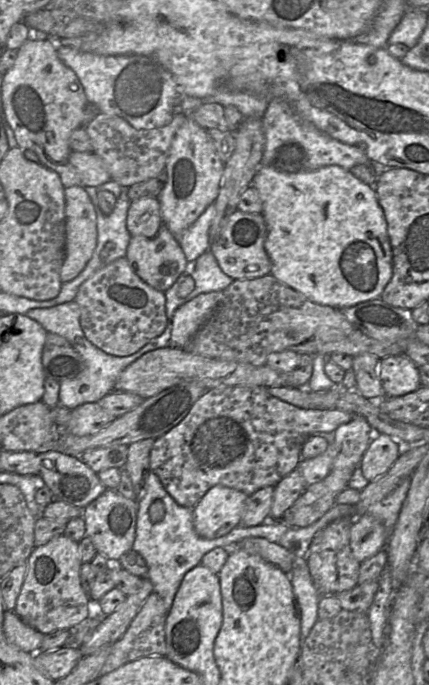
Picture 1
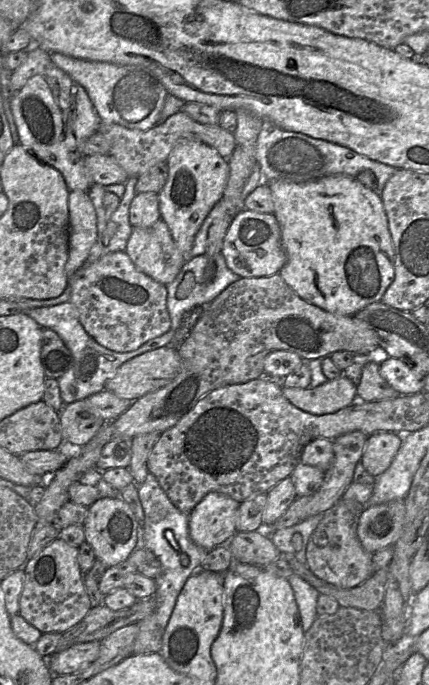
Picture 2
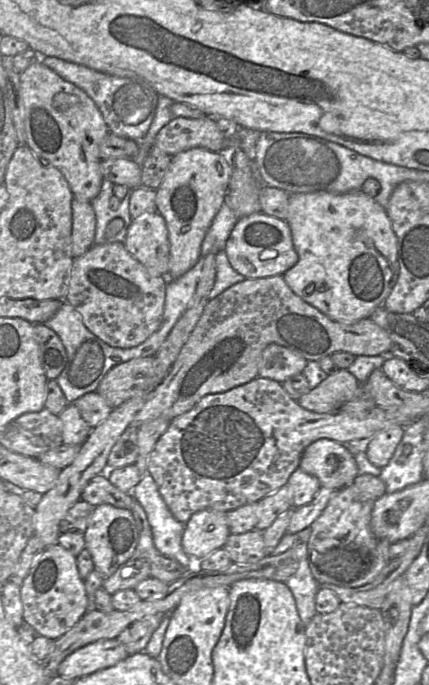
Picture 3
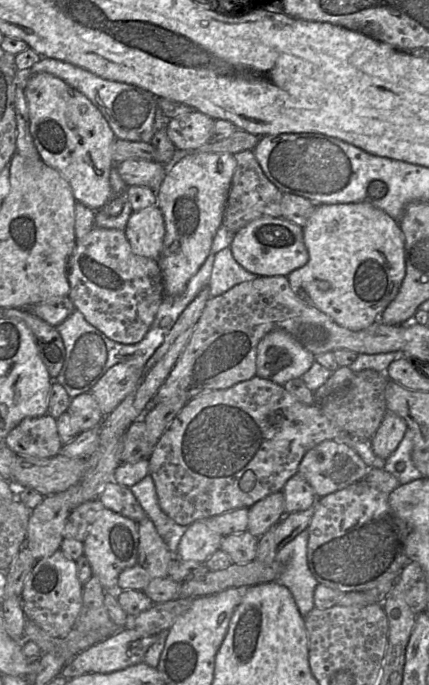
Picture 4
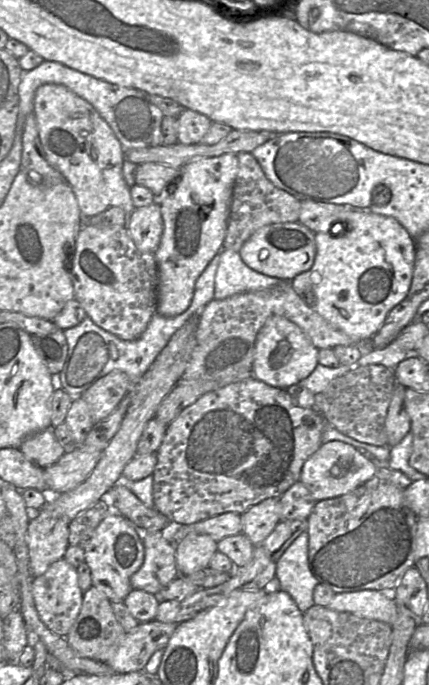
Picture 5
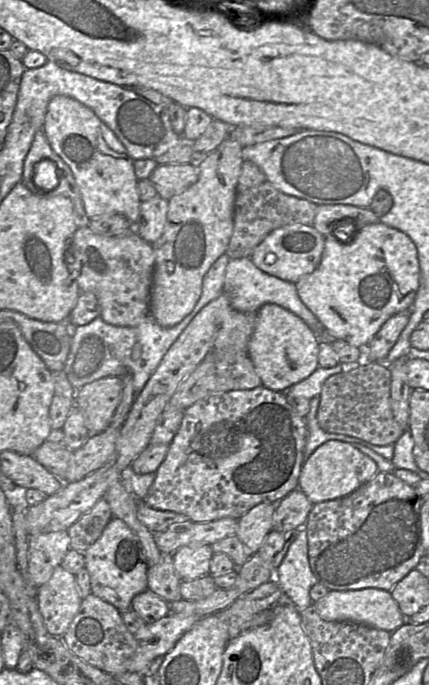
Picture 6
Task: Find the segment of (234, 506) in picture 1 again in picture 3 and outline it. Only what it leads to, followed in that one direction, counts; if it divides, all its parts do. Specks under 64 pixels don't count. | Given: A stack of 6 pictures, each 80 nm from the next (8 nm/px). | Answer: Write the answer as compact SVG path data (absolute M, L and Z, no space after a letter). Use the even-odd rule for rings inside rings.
M202 510L194 513L185 524L182 548L190 557L202 559L223 548L230 535L226 513Z

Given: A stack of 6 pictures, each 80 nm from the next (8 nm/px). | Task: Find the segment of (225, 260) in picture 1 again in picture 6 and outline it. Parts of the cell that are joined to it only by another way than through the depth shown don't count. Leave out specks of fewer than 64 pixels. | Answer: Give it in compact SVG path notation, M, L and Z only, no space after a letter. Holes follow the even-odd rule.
M291 224L273 230L263 241L256 246L250 256L257 268L263 272L276 276L282 280L296 283L304 275L312 273L319 265L325 245L325 236L319 233L312 225Z

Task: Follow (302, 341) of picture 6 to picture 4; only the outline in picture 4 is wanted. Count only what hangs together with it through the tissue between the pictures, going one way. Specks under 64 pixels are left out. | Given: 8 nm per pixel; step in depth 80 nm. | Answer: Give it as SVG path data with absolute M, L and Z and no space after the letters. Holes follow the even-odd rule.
M273 330L258 344L256 376L284 385L301 378L316 361L316 356L306 350L289 333Z

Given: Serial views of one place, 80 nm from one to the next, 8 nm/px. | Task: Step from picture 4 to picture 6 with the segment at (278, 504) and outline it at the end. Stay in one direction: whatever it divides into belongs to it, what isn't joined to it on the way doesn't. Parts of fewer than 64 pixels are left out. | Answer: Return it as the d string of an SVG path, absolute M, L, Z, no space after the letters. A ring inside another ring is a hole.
M260 503L238 519L235 535L246 546L250 557L256 553L268 533L273 529L273 517L276 504Z

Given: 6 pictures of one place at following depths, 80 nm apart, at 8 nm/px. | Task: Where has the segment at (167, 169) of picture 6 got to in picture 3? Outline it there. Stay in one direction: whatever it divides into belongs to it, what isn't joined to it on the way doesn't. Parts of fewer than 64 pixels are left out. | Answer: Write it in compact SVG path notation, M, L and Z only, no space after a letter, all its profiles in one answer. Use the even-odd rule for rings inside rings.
M104 159L100 163L103 179L114 185L124 185L129 189L141 186L142 168L132 159Z

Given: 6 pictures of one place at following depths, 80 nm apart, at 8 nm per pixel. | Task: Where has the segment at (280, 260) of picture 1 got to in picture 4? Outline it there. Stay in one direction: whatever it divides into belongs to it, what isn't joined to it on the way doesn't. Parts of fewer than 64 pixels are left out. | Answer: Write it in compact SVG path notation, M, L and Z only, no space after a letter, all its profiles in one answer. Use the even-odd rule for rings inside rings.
M369 201L321 204L316 205L303 227L303 239L309 260L287 276L298 297L325 313L338 325L353 331L363 330L378 321L397 295L405 276L404 241L398 221Z

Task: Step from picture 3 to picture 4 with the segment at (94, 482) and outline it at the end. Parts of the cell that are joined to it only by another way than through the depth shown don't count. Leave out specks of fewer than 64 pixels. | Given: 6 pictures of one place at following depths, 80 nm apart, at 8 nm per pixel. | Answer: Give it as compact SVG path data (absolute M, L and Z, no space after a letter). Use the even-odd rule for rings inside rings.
M114 481L107 483L98 500L105 508L139 523L148 517L128 487Z

